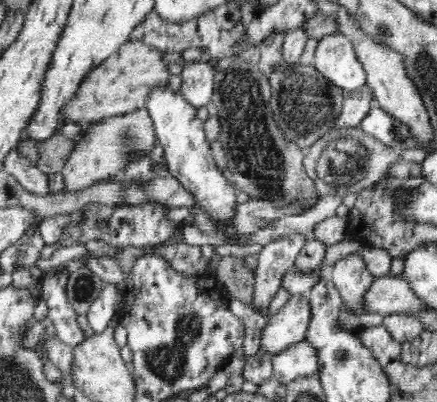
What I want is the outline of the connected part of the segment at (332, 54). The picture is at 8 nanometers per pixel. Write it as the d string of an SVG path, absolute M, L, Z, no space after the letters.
M325 35L318 40L313 54L319 74L333 87L340 88L344 97L357 92L366 84L363 63L355 52L352 40L347 35Z

